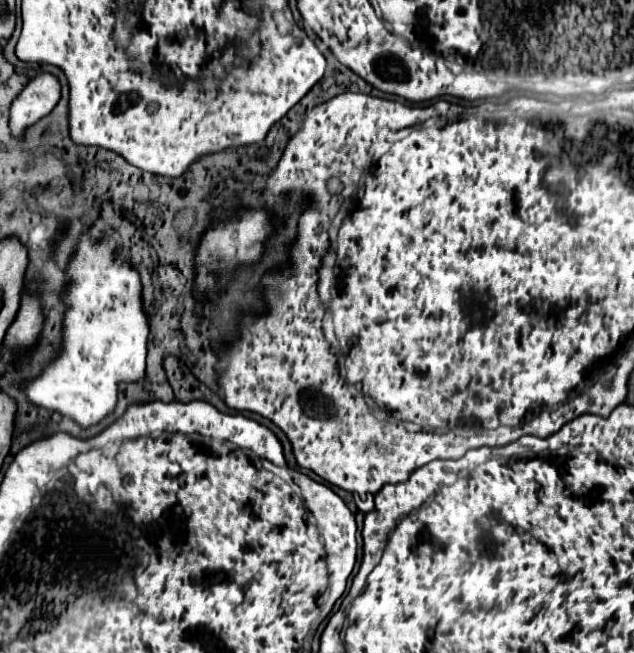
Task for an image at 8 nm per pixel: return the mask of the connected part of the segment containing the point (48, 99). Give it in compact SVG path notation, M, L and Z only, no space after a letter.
M49 72L37 74L25 86L25 90L13 100L9 120L11 132L15 136L23 136L25 128L47 116L57 106L59 98L61 98L61 84L57 76Z

